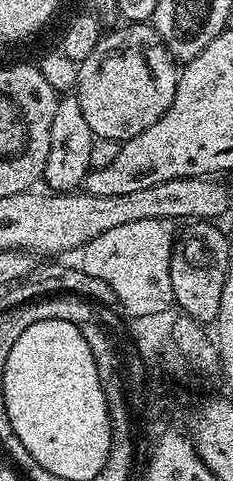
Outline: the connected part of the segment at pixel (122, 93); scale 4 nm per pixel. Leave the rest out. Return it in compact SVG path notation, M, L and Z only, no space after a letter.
M125 24L124 27L113 28L112 32L103 34L93 53L83 59L77 66L78 77L74 94L85 114L86 125L95 138L124 142L144 132L166 113L174 99L179 79L177 60L169 53L165 43L158 37L151 24Z

